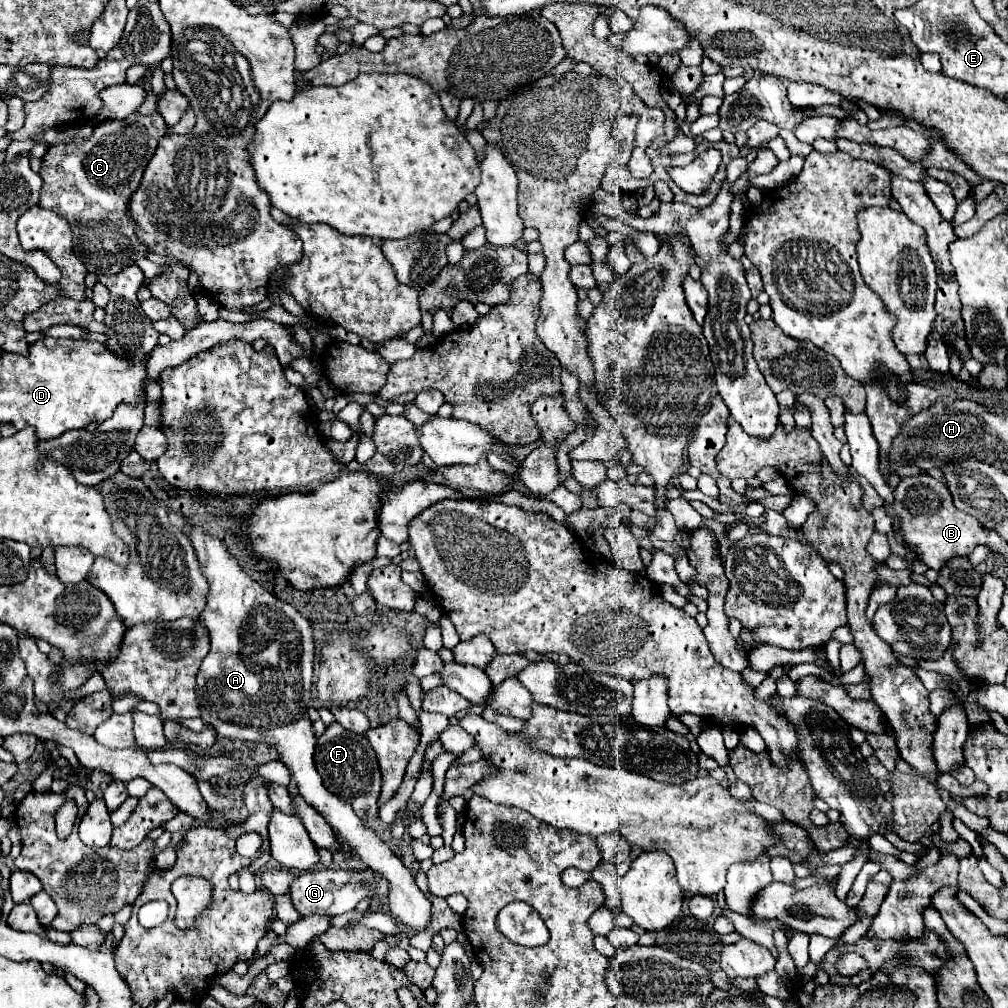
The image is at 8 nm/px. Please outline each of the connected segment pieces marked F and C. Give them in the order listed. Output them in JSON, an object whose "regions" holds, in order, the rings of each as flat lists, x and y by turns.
{"regions":[[[333,722,331,726,327,726,323,736,317,738,315,764,325,782,325,788,337,794,343,802,349,802,361,820,379,816,377,798,381,794,381,770,365,734,355,734,351,730,345,730,341,724]],[[131,114,125,120,97,124,93,134,85,140,71,138,65,144,47,148,39,172,43,178,39,206,61,214,61,218,71,224,73,248,89,272,119,274,147,254,125,210,165,132,167,124,159,114]]]}

